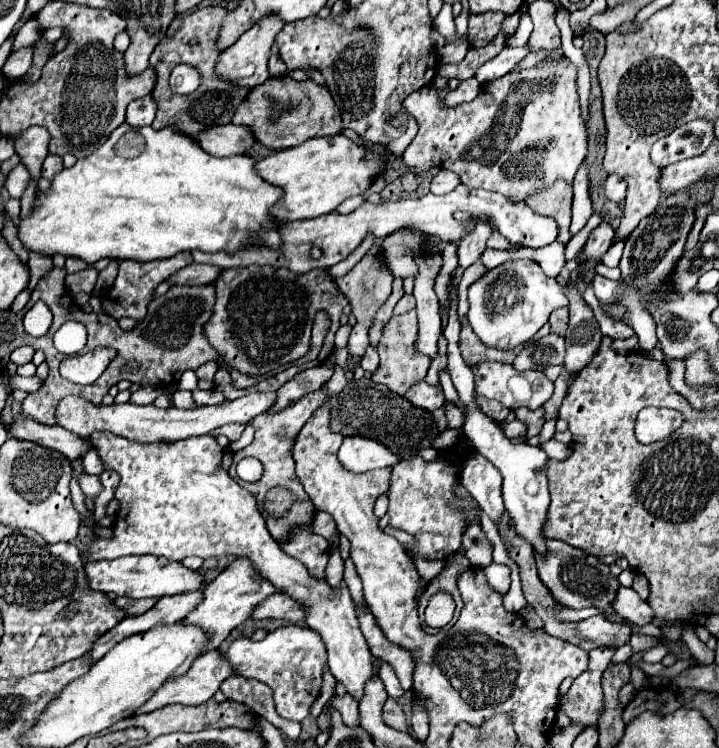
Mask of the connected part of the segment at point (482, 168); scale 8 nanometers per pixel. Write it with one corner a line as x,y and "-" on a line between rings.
561,59
561,61
543,61
539,67
533,67
533,69
523,69
519,73
507,73
505,77
493,81
493,83
487,83
481,87
477,99
469,101
469,103
461,103
453,109
445,107
443,101
439,99
439,93
435,93
437,89
433,85
427,85
425,89
419,89
417,93
411,93
407,99
405,99
405,111
409,115
413,115
419,123
419,133
417,137
411,141
411,145
407,147
407,151
403,153
403,161
409,169
417,171
417,173
425,173
425,171
431,171
431,169
447,169
447,171
453,171
461,177
461,183
471,187
471,189
487,189
487,191
497,191
497,193
503,193
505,197
509,197
511,201
523,201
529,193
541,189
543,185
551,185
557,177
565,177
565,181
573,183
573,177
581,165
581,161
585,159
587,155
587,131
585,131
585,125
583,125
583,119
581,119
581,111
579,111
579,101
577,101
577,73
575,73
575,67
573,63
569,63
569,59

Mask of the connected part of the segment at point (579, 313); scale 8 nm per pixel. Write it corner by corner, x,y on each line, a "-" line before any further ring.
569,285
569,301
571,301
571,307
569,307
569,327
567,327
567,333
565,333
565,349
567,349
567,355
565,355
565,361
563,361
563,371
561,375
555,379
555,393
553,397
543,405
545,411
547,411
547,419
551,419
555,413
557,413
557,407
561,405
561,401
565,399
567,395
567,389
569,389
569,383
571,379
593,359
593,355
599,351
599,345
601,345
601,329
599,329
599,323
593,315
593,311
589,309
589,305
583,301
581,293
577,289
573,289

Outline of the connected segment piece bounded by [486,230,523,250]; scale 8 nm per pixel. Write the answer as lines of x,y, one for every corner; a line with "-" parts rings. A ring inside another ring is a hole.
494,230
491,237
488,239
486,243
486,247
497,250
515,250
523,246
512,245
506,238
500,235
497,230

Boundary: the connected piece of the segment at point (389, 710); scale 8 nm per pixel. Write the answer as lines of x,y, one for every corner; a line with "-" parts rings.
391,697
387,699
385,707
383,707
383,721
385,725
389,725
391,729
397,731
407,731
407,723
405,723
405,713
401,709
401,705
397,701
393,701

